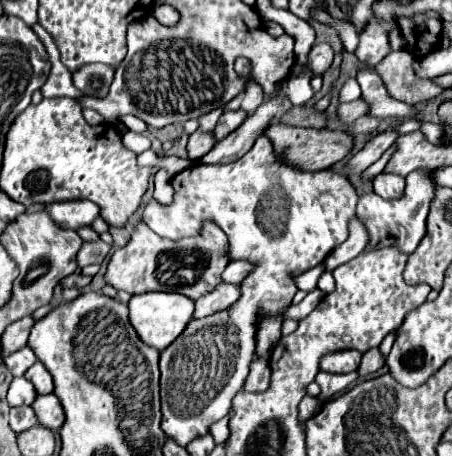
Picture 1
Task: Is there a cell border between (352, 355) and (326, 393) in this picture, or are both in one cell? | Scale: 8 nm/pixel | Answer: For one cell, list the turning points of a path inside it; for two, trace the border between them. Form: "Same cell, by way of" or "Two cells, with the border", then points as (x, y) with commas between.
Two cells, with the border (320, 371), (325, 371), (333, 374), (348, 374), (354, 371), (358, 371)

